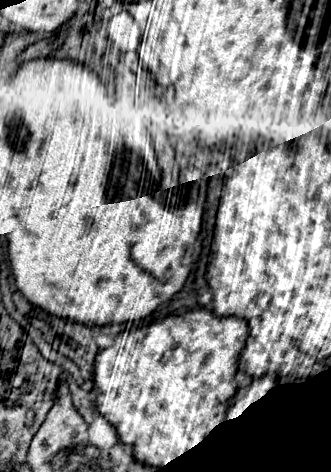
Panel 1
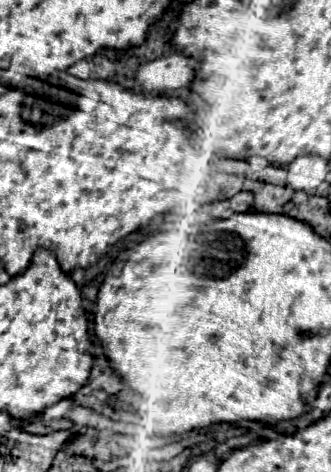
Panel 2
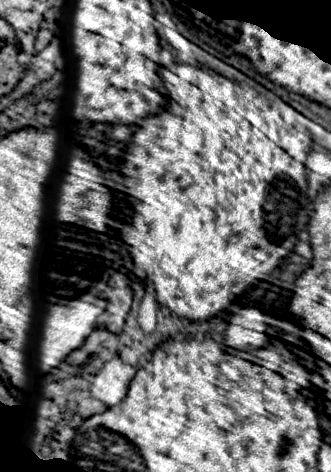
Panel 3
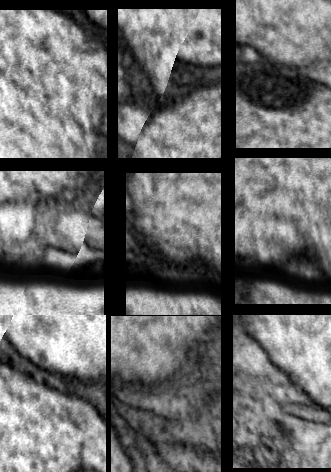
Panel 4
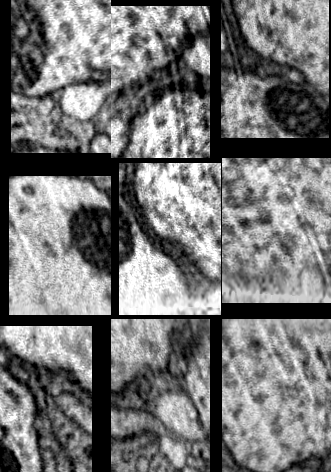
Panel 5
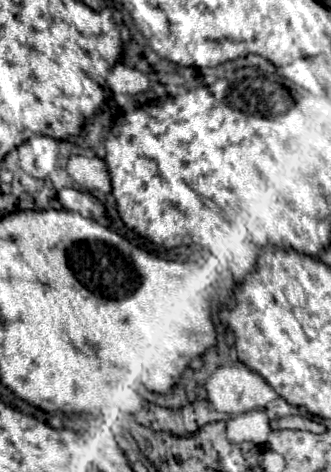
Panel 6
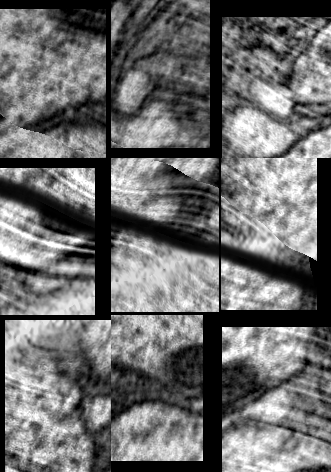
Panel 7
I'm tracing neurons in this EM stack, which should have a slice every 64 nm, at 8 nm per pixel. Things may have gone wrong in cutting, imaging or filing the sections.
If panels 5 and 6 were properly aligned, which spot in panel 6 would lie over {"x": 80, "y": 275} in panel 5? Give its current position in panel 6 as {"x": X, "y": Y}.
{"x": 98, "y": 312}

